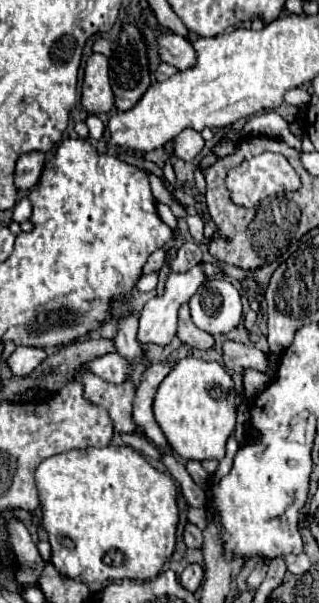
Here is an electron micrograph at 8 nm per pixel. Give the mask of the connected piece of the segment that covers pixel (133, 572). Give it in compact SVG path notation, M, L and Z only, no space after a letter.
M106 446L70 450L46 458L36 468L36 484L42 504L42 520L48 530L52 558L50 562L68 578L82 582L106 580L150 580L160 574L164 562L176 550L178 528L178 490L174 480L148 464L148 460L130 446Z

